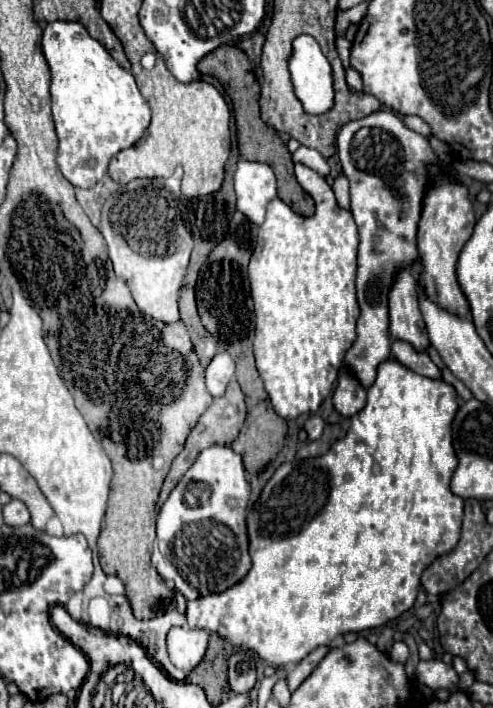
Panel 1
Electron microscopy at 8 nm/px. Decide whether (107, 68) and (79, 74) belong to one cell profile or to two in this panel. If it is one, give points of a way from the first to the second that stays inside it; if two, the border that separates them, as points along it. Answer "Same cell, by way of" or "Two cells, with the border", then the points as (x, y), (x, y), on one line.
Same cell, by way of (93, 74)

